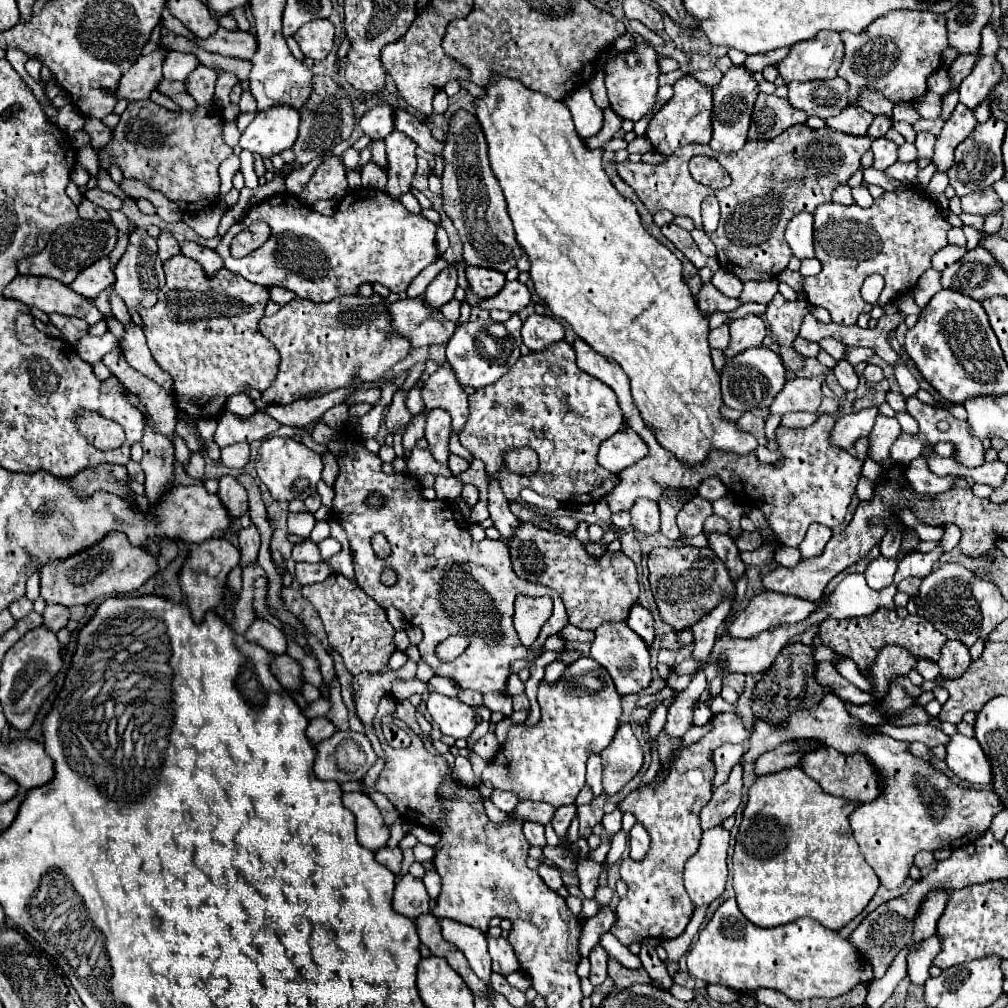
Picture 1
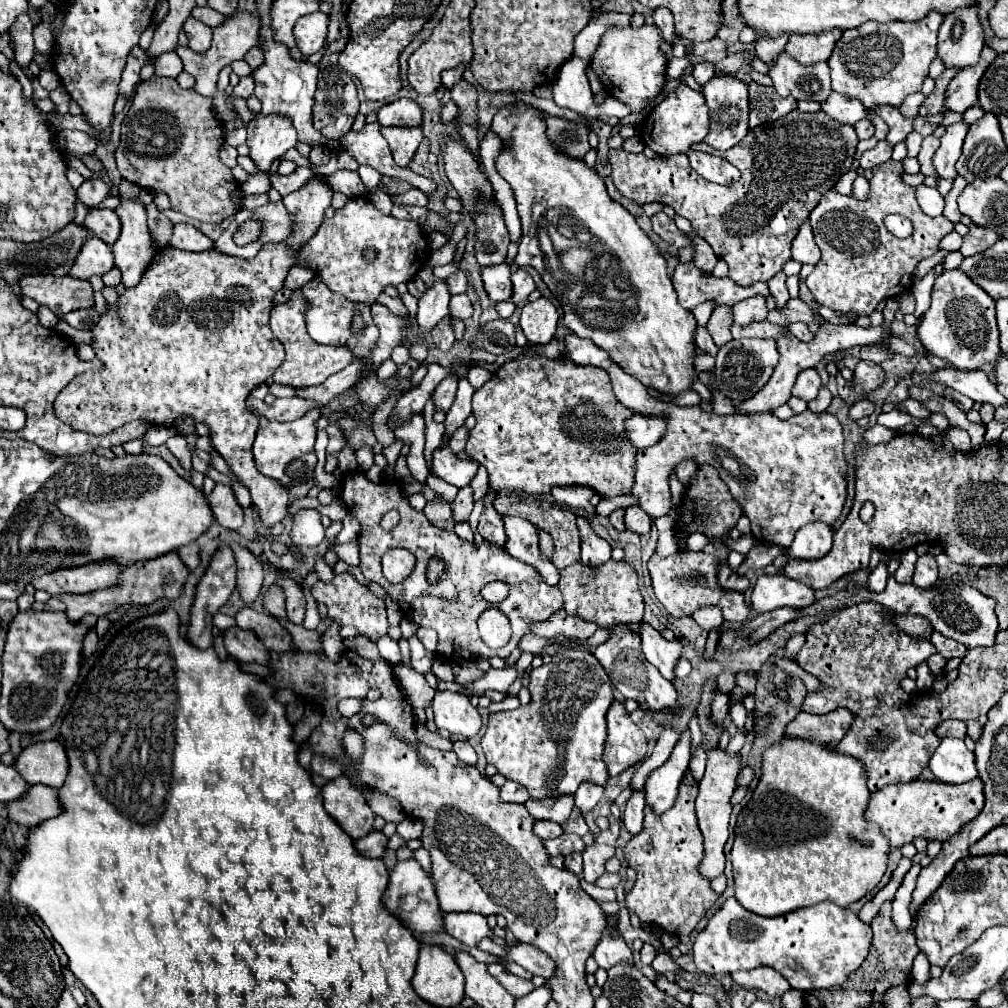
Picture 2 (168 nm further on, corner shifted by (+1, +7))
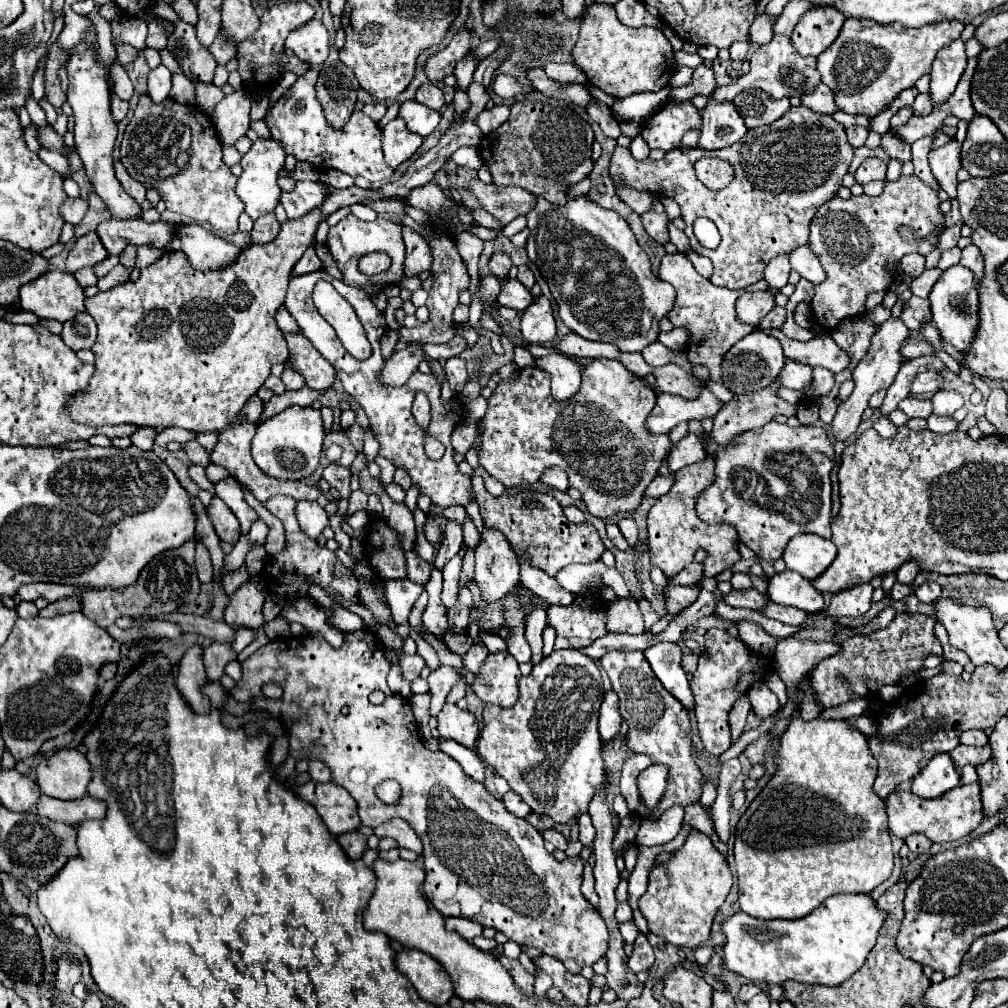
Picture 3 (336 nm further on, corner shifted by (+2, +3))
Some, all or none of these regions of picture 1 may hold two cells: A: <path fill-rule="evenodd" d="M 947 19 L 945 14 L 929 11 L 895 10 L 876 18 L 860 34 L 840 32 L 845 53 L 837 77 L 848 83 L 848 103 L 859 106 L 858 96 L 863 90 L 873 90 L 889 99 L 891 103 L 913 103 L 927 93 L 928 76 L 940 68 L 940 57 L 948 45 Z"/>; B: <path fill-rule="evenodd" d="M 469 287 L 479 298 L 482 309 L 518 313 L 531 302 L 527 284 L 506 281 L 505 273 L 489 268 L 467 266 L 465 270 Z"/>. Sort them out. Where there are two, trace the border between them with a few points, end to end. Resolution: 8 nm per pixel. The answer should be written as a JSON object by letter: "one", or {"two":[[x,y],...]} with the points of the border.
{"A":"one","B":{"two":[[507,281],[496,294],[490,298],[479,300]]}}

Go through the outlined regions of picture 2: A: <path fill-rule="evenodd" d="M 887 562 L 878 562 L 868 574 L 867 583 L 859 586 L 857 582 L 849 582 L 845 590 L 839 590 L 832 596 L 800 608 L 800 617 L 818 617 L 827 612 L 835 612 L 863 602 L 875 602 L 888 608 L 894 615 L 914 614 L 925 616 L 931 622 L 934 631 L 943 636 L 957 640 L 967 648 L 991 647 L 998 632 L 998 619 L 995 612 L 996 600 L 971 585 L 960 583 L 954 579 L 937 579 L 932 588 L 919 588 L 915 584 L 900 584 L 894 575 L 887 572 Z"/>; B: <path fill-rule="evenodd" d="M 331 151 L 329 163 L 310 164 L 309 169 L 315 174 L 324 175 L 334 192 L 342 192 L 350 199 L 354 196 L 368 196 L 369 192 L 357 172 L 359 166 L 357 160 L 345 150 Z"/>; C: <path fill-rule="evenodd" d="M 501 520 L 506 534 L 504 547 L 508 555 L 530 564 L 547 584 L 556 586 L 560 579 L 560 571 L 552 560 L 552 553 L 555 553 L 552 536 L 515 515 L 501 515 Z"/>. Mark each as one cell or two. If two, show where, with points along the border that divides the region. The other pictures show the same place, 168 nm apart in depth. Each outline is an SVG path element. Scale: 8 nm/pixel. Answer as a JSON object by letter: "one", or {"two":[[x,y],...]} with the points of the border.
{"A":{"two":[[889,574],[884,587],[880,591],[874,591],[866,585]]},"B":{"two":[[356,171],[337,169],[326,177]]},"C":{"two":[[537,529],[537,547],[539,552],[552,563]]}}

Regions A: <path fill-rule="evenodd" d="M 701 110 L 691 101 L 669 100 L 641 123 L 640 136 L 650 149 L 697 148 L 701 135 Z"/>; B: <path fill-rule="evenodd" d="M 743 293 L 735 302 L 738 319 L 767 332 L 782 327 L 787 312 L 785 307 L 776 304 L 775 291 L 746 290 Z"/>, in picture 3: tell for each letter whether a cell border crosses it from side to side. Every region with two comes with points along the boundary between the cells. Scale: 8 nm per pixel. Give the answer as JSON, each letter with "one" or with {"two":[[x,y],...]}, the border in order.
{"A":{"two":[[700,127],[694,127],[689,130],[681,138],[681,146]]},"B":{"two":[[777,305],[759,320],[756,327]]}}

